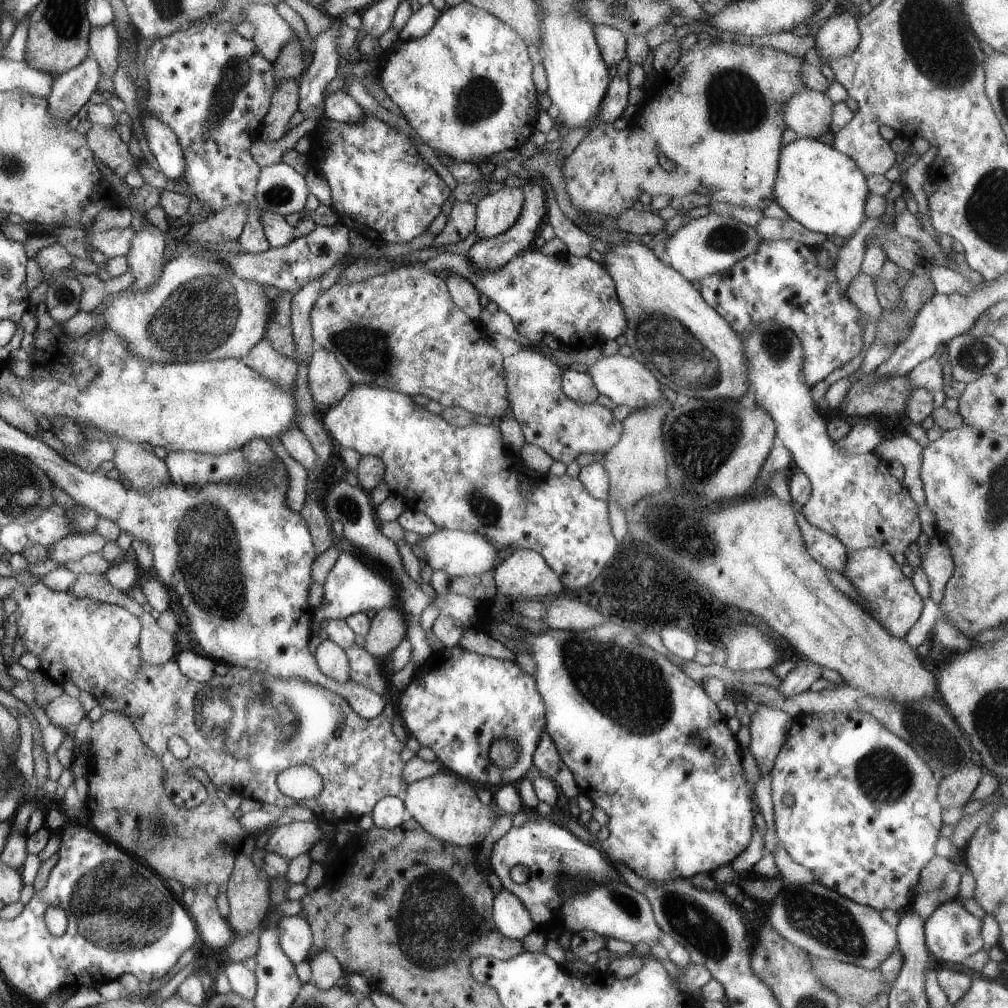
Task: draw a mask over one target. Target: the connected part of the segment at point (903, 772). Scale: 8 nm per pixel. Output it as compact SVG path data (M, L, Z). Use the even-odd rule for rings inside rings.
M861 711L798 716L793 718L785 746L777 754L772 768L770 774L772 776L775 832L794 862L801 864L804 868L809 868L813 872L815 880L826 888L832 889L853 902L874 908L876 912L882 913L886 909L897 911L910 905L914 896L913 889L919 883L922 868L935 856L934 847L940 838L940 829L944 824L944 809L937 800L939 782L935 780L930 766L924 763L924 760L916 754L916 750L911 748L910 744L892 734L874 716ZM788 794L794 796L795 803L790 806L784 803L784 796L788 796Z

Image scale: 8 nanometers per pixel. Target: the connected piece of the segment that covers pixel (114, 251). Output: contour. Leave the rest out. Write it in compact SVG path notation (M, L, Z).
M129 225L117 227L102 233L85 230L90 239L90 248L103 252L108 258L124 256L130 250L135 231Z

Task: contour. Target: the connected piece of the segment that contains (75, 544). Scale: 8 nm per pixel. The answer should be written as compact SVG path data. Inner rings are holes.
M97 533L72 534L57 540L48 547L49 558L56 560L62 566L67 560L78 560L90 552L99 552L107 540Z

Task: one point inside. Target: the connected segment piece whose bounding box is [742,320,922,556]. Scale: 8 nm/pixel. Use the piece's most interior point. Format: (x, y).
(855, 498)

